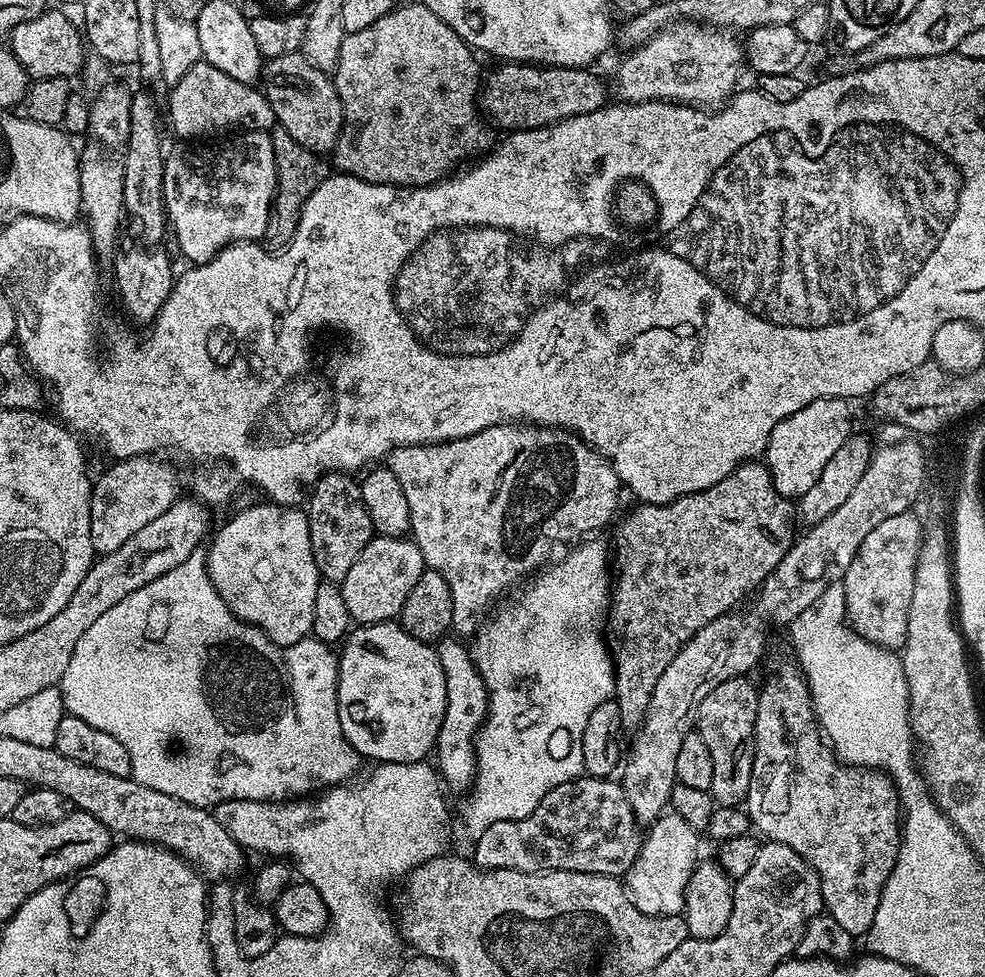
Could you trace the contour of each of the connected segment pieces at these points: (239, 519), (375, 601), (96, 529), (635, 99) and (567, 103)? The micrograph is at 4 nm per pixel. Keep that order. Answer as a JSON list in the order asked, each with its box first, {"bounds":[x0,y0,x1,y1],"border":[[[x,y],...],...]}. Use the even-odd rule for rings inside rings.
[{"bounds":[206,504,322,646],"border":[[[252,504],[232,516],[211,537],[206,548],[208,577],[218,590],[222,602],[247,624],[255,624],[275,644],[291,646],[305,639],[311,633],[314,622],[314,594],[322,577],[314,562],[314,550],[310,550],[310,526],[307,515],[299,507],[286,504]]]},{"bounds":[339,535,425,625],"border":[[[373,535],[362,554],[358,554],[354,566],[350,566],[350,574],[339,581],[342,598],[346,598],[346,610],[350,610],[353,621],[357,625],[395,621],[425,567],[422,550],[418,550],[411,538]]]},{"bounds":[90,454,181,554],"border":[[[149,454],[135,456],[129,460],[117,460],[109,463],[109,468],[100,477],[95,477],[90,502],[90,542],[93,553],[103,554],[118,550],[118,546],[122,546],[126,538],[134,538],[134,534],[138,534],[142,526],[154,522],[158,514],[166,514],[166,510],[170,510],[170,506],[181,495],[179,474],[166,461],[160,459],[164,458]]]},{"bounds":[615,20,746,106],"border":[[[684,20],[668,25],[639,48],[633,48],[627,53],[628,57],[621,62],[620,69],[616,72],[615,99],[629,104],[667,100],[693,106],[723,105],[737,91],[736,83],[740,80],[740,67],[743,69],[746,64],[741,41],[739,39],[736,41],[732,36],[735,35],[731,31],[695,20]]]},{"bounds":[482,62,610,132],"border":[[[504,62],[499,65],[497,72],[492,72],[482,80],[482,108],[487,119],[493,125],[501,124],[504,130],[521,132],[527,128],[544,128],[547,124],[556,124],[566,118],[574,118],[578,114],[590,114],[594,110],[605,107],[610,100],[610,88],[604,85],[600,76],[587,68],[558,68],[555,66],[541,66],[523,62]]]}]

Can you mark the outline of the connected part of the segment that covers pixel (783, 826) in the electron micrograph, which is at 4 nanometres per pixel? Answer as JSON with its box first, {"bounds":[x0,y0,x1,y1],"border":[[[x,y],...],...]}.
{"bounds":[746,663,902,938],"border":[[[795,663],[774,665],[758,691],[754,770],[746,801],[751,827],[761,837],[774,843],[784,843],[796,851],[820,879],[823,911],[832,916],[846,934],[854,938],[867,937],[878,910],[880,895],[894,870],[900,849],[902,805],[896,784],[883,770],[853,768],[837,760],[836,753],[826,743],[816,723],[808,682]]]}

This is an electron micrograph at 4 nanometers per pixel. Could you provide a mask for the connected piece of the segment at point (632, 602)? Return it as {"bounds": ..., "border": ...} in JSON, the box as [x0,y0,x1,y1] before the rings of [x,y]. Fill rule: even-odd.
{"bounds":[606,462,794,734],"border":[[[764,462],[737,464],[722,482],[669,504],[640,502],[635,506],[637,508],[620,525],[615,525],[614,587],[606,617],[607,627],[616,635],[616,648],[614,644],[611,649],[616,670],[614,699],[622,714],[622,729],[628,734],[635,733],[644,721],[654,686],[658,686],[662,670],[674,662],[674,654],[678,654],[702,626],[733,611],[747,592],[755,593],[794,543],[793,501],[774,490],[770,470]]]}

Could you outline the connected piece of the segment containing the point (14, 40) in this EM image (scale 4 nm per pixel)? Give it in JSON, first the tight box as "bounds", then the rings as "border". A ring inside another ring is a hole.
{"bounds":[10,10,86,80],"border":[[[46,10],[38,14],[38,18],[30,18],[18,26],[14,26],[10,37],[10,51],[14,58],[26,70],[32,80],[42,78],[62,78],[68,80],[72,76],[79,77],[84,71],[86,59],[86,41],[81,29],[72,25],[67,11],[52,12]]]}

